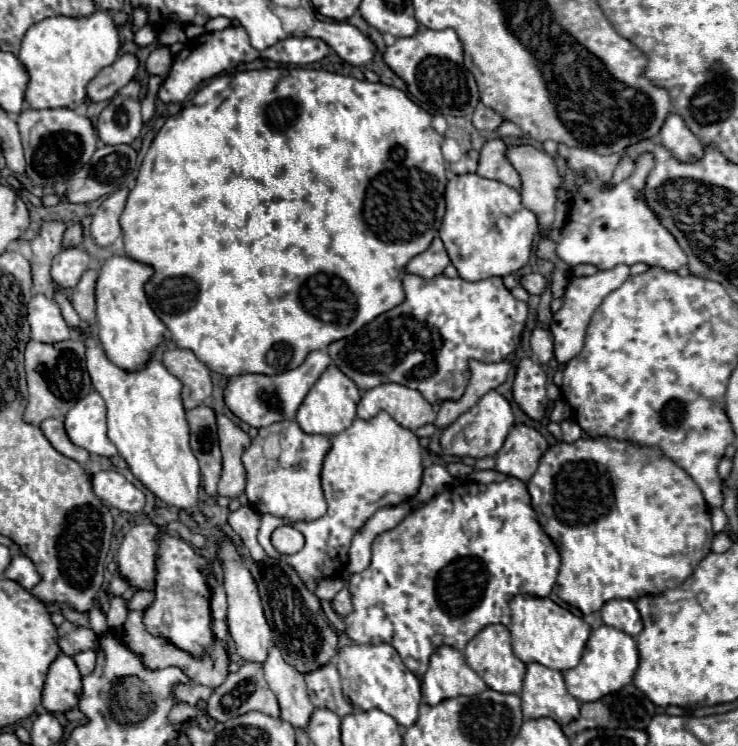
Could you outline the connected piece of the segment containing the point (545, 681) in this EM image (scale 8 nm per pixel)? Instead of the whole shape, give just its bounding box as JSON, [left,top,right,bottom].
[521,662,579,726]

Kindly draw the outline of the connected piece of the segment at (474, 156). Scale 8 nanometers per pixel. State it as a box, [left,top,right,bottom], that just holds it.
[449,150,479,174]

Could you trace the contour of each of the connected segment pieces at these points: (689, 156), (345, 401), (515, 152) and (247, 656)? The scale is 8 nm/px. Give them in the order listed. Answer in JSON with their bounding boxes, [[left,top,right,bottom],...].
[[657,114,705,162],[297,364,361,436],[505,144,561,234],[219,540,273,664]]

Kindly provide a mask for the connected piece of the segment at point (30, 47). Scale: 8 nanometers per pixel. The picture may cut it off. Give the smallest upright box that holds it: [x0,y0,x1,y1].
[19,10,119,108]

